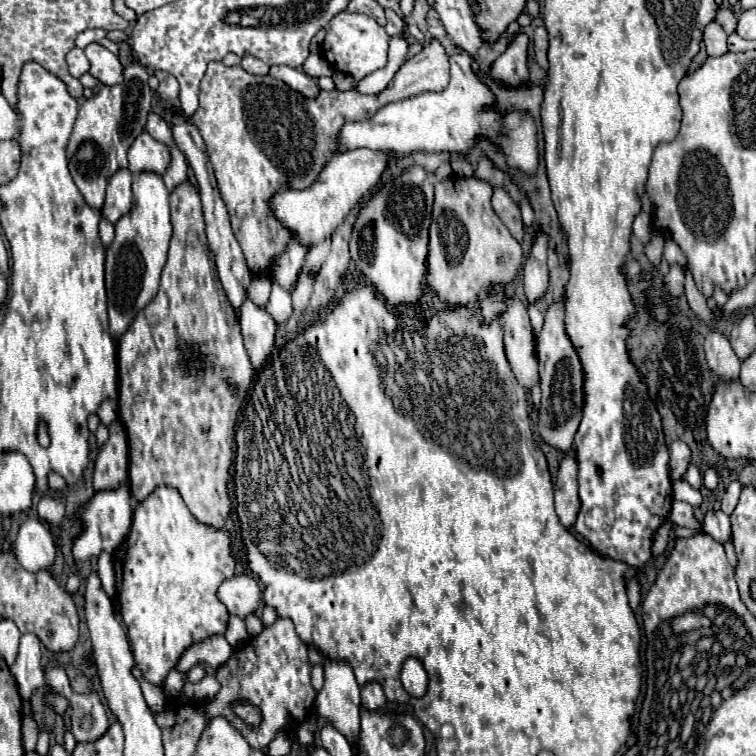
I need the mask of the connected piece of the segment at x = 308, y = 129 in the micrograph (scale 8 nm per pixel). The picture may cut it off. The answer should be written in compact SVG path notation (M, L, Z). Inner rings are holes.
M432 39L424 49L408 59L398 73L394 75L392 83L378 95L362 95L356 89L350 91L320 91L316 99L306 99L298 91L292 91L286 83L272 79L268 75L250 75L242 67L226 67L224 63L210 63L208 71L200 83L200 105L192 117L186 117L188 123L198 127L204 143L206 143L206 155L214 167L214 175L218 181L218 189L222 195L222 201L228 209L232 231L244 251L246 263L254 275L270 275L272 263L276 255L284 251L284 247L292 241L292 235L276 223L276 217L272 215L270 201L276 191L286 189L304 189L310 187L320 171L324 169L324 163L336 153L332 147L336 147L336 131L344 123L368 119L368 115L374 115L380 107L402 101L412 95L420 95L426 91L442 91L448 85L448 51L438 39Z

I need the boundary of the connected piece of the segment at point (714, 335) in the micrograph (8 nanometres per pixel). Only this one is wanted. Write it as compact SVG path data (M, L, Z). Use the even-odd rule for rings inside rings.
M712 331L706 335L704 341L704 351L706 351L706 361L708 367L724 377L726 381L738 379L740 373L740 359L736 357L736 353L730 347L730 341L726 339L726 335L722 335L720 331Z

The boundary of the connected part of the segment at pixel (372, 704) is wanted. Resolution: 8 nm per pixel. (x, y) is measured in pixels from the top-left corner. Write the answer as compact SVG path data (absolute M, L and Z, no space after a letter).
M366 683L360 689L360 697L362 697L362 705L368 711L378 711L386 705L386 695L384 695L384 689L380 687L380 683Z

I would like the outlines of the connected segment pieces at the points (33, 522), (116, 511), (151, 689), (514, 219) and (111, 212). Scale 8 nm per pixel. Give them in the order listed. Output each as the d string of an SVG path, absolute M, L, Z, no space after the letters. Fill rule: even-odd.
M26 519L20 527L20 533L14 543L14 553L18 563L26 571L40 571L40 569L50 569L54 563L54 541L52 535L38 519Z
M126 485L114 491L98 491L92 501L88 501L80 513L80 521L84 523L82 535L74 543L74 557L78 561L88 561L98 557L102 551L112 553L128 535L132 525L132 507L130 507L130 491Z
M134 665L134 669L132 669L132 675L136 675L136 679L138 679L140 687L142 687L142 695L144 695L144 699L146 699L146 703L150 705L150 709L152 709L152 711L162 711L162 709L164 709L164 703L166 703L166 697L164 697L164 693L162 693L162 687L156 687L156 685L148 683L148 681L144 679L142 671L140 671L136 665Z
M494 189L492 207L494 207L496 215L500 217L500 221L508 227L512 237L522 241L524 225L522 225L522 219L520 219L520 207L510 199L510 195L504 189Z
M120 169L108 181L106 203L104 203L102 215L110 223L116 223L122 215L130 211L130 207L132 207L132 177L128 169Z

